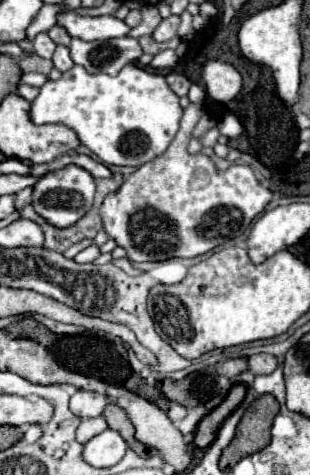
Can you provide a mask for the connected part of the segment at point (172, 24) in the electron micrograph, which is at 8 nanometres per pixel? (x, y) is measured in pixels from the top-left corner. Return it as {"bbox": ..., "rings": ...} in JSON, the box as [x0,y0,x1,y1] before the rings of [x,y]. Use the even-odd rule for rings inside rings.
{"bbox":[153,16,179,42],"rings":[[[169,16],[169,18],[165,18],[159,26],[157,26],[157,30],[153,32],[153,38],[157,40],[157,42],[167,42],[167,40],[171,40],[173,36],[177,36],[177,28],[179,28],[179,16]]]}

